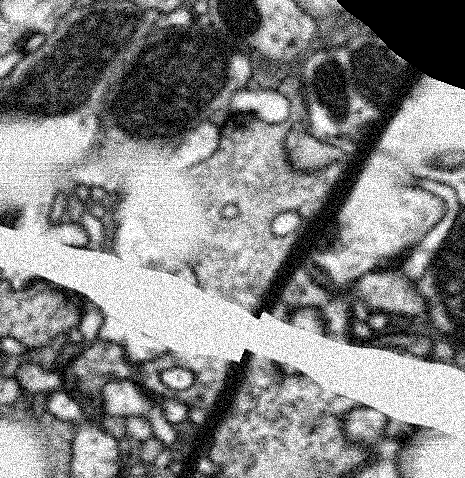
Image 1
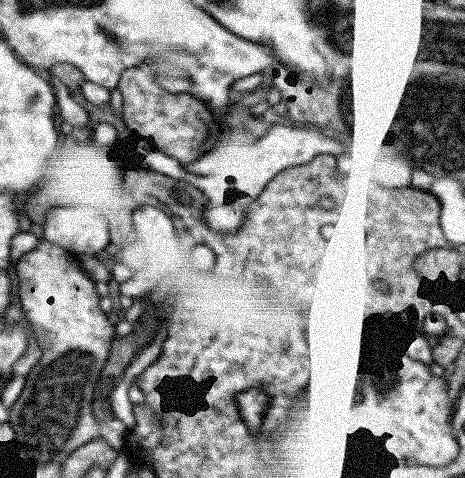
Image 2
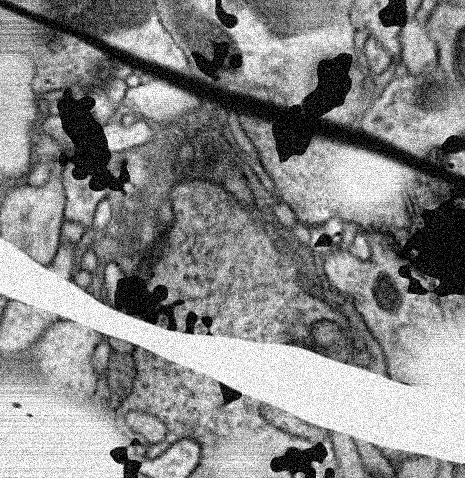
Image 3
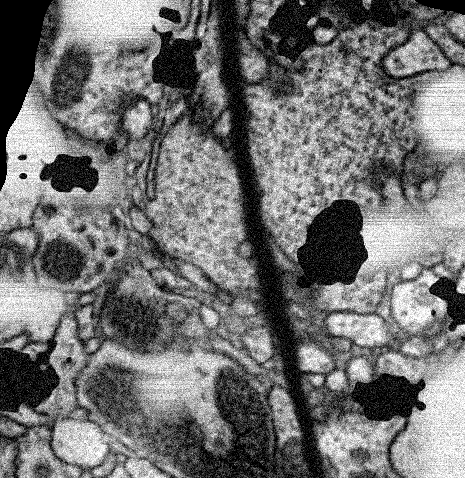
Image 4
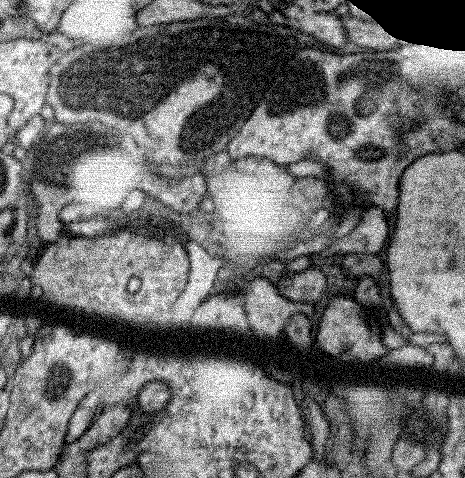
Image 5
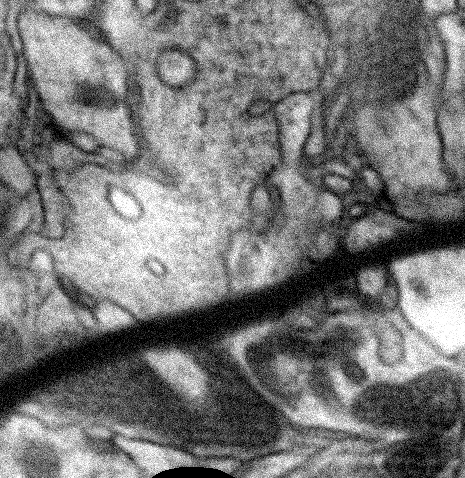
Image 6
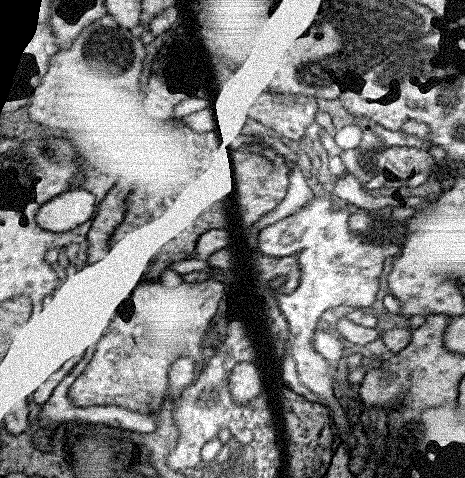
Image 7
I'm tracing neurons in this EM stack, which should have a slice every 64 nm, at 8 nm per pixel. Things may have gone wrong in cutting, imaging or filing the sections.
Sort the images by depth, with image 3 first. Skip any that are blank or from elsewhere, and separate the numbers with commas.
3, 4, 5, 7, 6, 1, 2

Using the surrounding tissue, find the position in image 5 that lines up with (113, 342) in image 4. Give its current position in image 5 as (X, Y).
(67, 130)

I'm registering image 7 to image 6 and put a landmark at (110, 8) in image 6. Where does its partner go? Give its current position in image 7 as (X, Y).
(182, 432)

